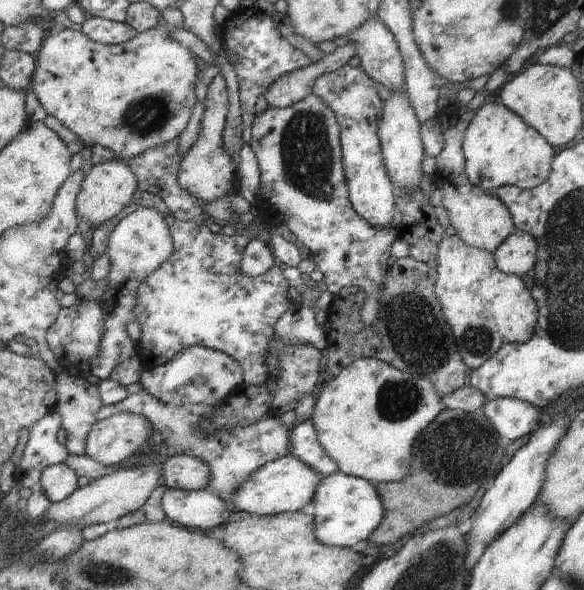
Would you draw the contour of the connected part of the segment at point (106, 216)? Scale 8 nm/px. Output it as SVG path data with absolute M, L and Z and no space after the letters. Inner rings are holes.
M117 159L96 164L90 168L83 182L77 202L78 215L87 220L90 226L98 227L117 218L117 215L133 202L137 190L139 190L137 173L125 161Z

